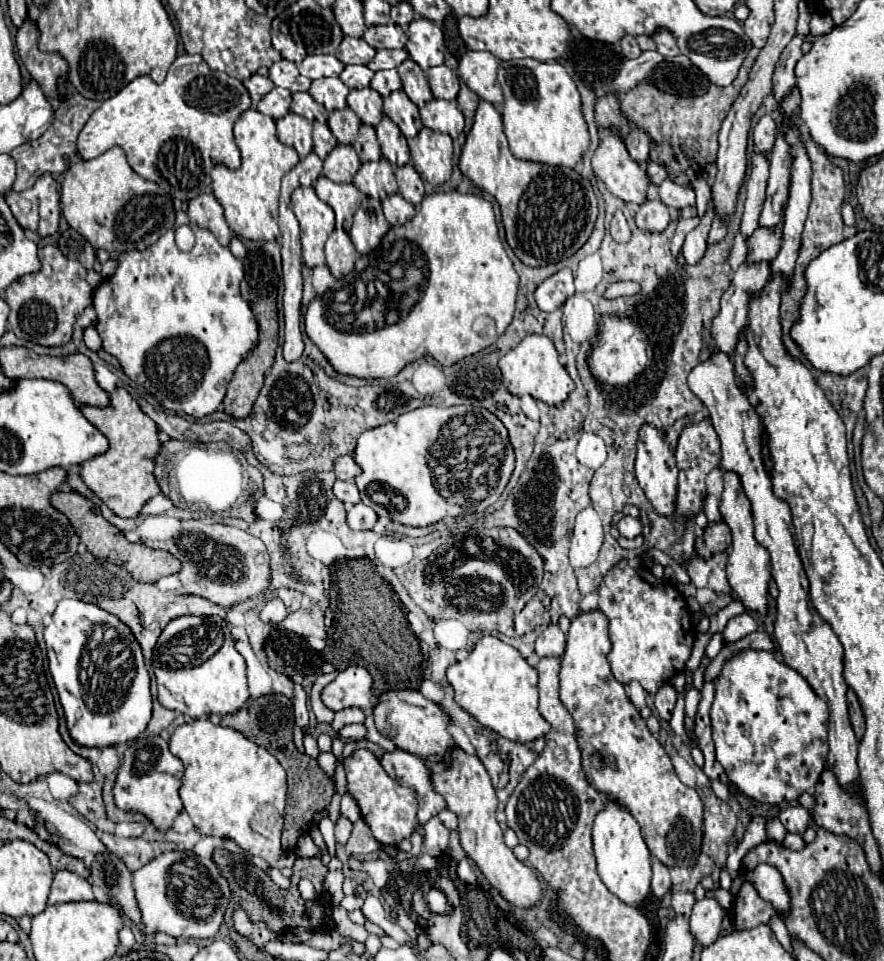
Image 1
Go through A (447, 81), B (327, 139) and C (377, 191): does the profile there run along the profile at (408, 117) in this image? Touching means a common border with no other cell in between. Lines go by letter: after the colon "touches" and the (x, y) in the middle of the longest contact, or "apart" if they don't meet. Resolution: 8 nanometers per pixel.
A: apart
B: apart
C: apart

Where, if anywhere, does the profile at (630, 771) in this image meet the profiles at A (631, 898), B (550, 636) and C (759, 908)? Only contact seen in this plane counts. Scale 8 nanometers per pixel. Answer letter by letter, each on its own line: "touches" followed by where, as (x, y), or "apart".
A: touches (635, 819)
B: touches (565, 643)
C: apart

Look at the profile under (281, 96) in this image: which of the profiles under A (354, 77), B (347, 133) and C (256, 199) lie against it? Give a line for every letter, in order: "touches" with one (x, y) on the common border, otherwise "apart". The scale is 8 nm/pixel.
A: apart
B: apart
C: touches (263, 113)

